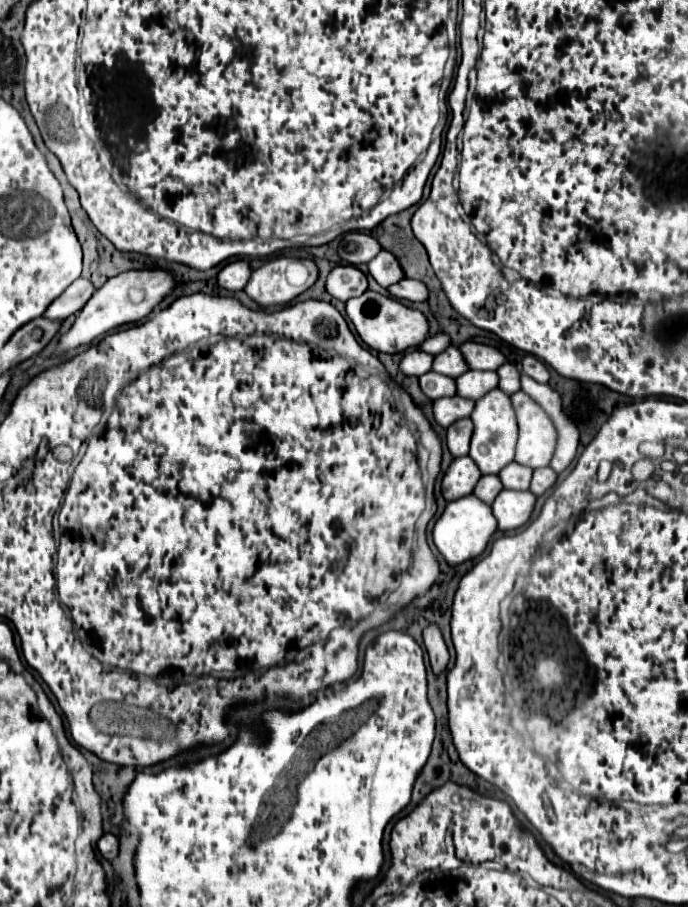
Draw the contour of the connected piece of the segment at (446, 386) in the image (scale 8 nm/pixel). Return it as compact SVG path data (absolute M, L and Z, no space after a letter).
M428 371L420 377L420 387L430 399L452 397L456 393L456 381L446 375L438 375L436 371Z

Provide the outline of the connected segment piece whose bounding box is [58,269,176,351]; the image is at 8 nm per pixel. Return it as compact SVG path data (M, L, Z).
M164 269L126 271L126 273L120 273L112 279L108 279L100 289L96 289L92 299L78 313L72 329L66 335L62 335L58 349L68 351L78 345L88 345L96 337L102 337L116 327L122 327L126 323L136 323L136 321L148 317L152 313L152 309L174 289L174 285L176 285L176 279Z

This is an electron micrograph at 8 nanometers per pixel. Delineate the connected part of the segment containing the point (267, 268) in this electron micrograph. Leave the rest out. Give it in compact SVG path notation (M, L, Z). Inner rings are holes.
M278 257L256 269L246 293L262 307L290 303L318 281L318 267L312 259Z

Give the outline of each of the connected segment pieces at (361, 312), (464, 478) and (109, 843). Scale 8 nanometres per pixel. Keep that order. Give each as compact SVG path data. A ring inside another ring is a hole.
M366 291L360 297L354 297L350 301L346 301L346 313L350 317L350 321L356 325L358 335L362 337L362 341L376 351L382 353L402 353L410 347L418 347L424 343L424 339L428 337L428 319L422 311L410 309L406 305L402 305L398 299L380 295L376 291Z
M456 457L442 479L444 499L454 501L454 499L470 495L480 477L482 473L478 471L478 465L470 457Z
M106 833L100 841L98 841L98 849L102 853L104 859L112 861L116 855L118 855L118 837L112 835L112 833Z

